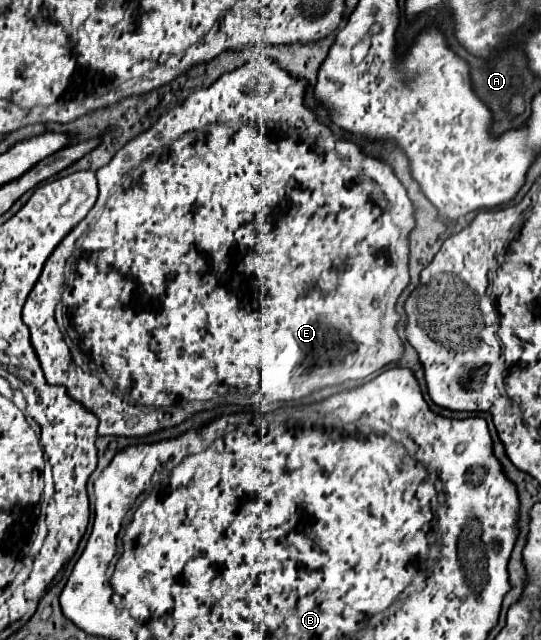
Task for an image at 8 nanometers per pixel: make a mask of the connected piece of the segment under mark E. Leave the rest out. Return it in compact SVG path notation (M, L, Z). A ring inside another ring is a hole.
M260 57L260 59L262 59L262 83L260 83L260 63L258 63L258 59L252 59L252 61L248 61L244 67L238 67L238 69L234 69L232 73L226 73L224 77L220 77L218 81L214 81L210 87L202 87L200 91L194 91L192 95L188 95L188 99L186 99L184 103L180 103L180 105L172 107L170 111L166 111L164 115L160 115L158 121L156 121L150 129L146 129L146 131L142 131L140 135L136 135L134 139L130 139L130 141L110 159L110 163L106 163L104 167L100 167L100 171L96 171L98 189L100 189L98 201L96 201L96 205L92 207L92 211L84 217L84 223L76 225L76 227L72 229L72 233L66 235L66 237L72 237L72 235L82 235L82 237L80 237L78 241L76 241L76 237L74 237L72 241L64 241L64 239L60 241L60 247L56 247L56 251L48 257L48 263L44 265L44 271L42 271L40 279L36 281L34 289L32 289L30 295L28 295L28 301L26 301L24 311L22 311L22 315L24 315L22 319L24 319L24 323L26 323L28 329L30 329L30 343L32 343L32 349L34 349L34 353L36 353L40 365L42 365L42 371L44 371L46 381L48 381L50 385L62 385L62 387L66 387L68 395L70 395L74 401L82 403L90 413L96 413L96 417L98 417L98 421L100 421L100 425L98 425L98 435L100 435L100 437L104 437L104 435L114 435L114 437L144 437L144 435L152 435L152 433L156 433L156 431L160 431L160 429L166 429L166 427L176 427L176 425L180 425L182 421L190 419L190 417L194 415L194 409L196 409L196 413L200 413L200 411L204 411L204 409L214 409L214 407L222 405L224 401L226 401L226 405L232 403L232 393L234 393L233 402L237 403L241 401L237 404L251 405L252 409L250 410L266 414L282 406L292 406L295 402L299 402L303 397L306 397L308 393L312 393L312 391L316 391L328 385L340 384L347 380L364 379L376 373L385 365L400 361L400 357L402 357L402 353L404 353L402 339L400 339L398 333L396 333L396 325L399 321L399 316L395 306L398 297L400 297L400 293L406 289L406 285L408 285L408 281L410 281L408 275L406 275L406 269L404 269L404 267L406 267L404 259L408 257L408 235L410 235L410 231L414 229L414 203L410 201L410 197L408 197L408 193L406 193L406 187L400 183L400 179L394 175L394 171L392 171L392 167L390 167L388 163L382 163L382 161L378 161L378 159L374 159L374 157L364 155L362 149L360 149L356 143L350 143L350 141L342 139L340 135L332 133L326 125L322 125L322 123L318 121L316 113L304 103L304 91L306 91L306 87L304 87L306 81L304 81L304 79L298 79L298 77L290 75L288 71L284 71L284 69L278 67L278 65L276 65L276 69L274 69L274 65L266 61L266 59L270 59L270 57ZM74 241L76 241L78 255L74 257L74 261L72 261L72 265L70 265L70 271L68 271L68 277L66 277L66 287L64 287L64 261L66 261L66 257L68 257L68 251L72 251ZM396 257L400 257L400 261L398 261L398 263L400 263L400 273L398 273L398 275L396 275ZM394 277L396 277L396 287L392 287L392 303L388 303L388 289L390 289ZM60 291L64 291L64 293L62 293L62 307L64 307L64 317L66 317L66 321L64 321L64 333L66 333L66 325L68 325L68 333L70 333L74 345L78 345L78 349L80 349L82 355L86 355L92 363L96 363L98 367L102 367L102 369L106 371L106 375L110 375L112 383L116 383L116 389L114 389L114 391L108 391L108 393L106 393L106 387L100 383L98 377L90 377L90 375L84 375L84 373L80 375L78 367L74 365L74 361L72 361L72 357L70 357L70 351L68 351L68 347L66 347L66 343L64 343L64 337L62 337L62 333L60 333L55 319L55 309L56 305L58 305L58 301L60 301ZM198 401L216 401L216 405L194 405L194 403L198 403Z

